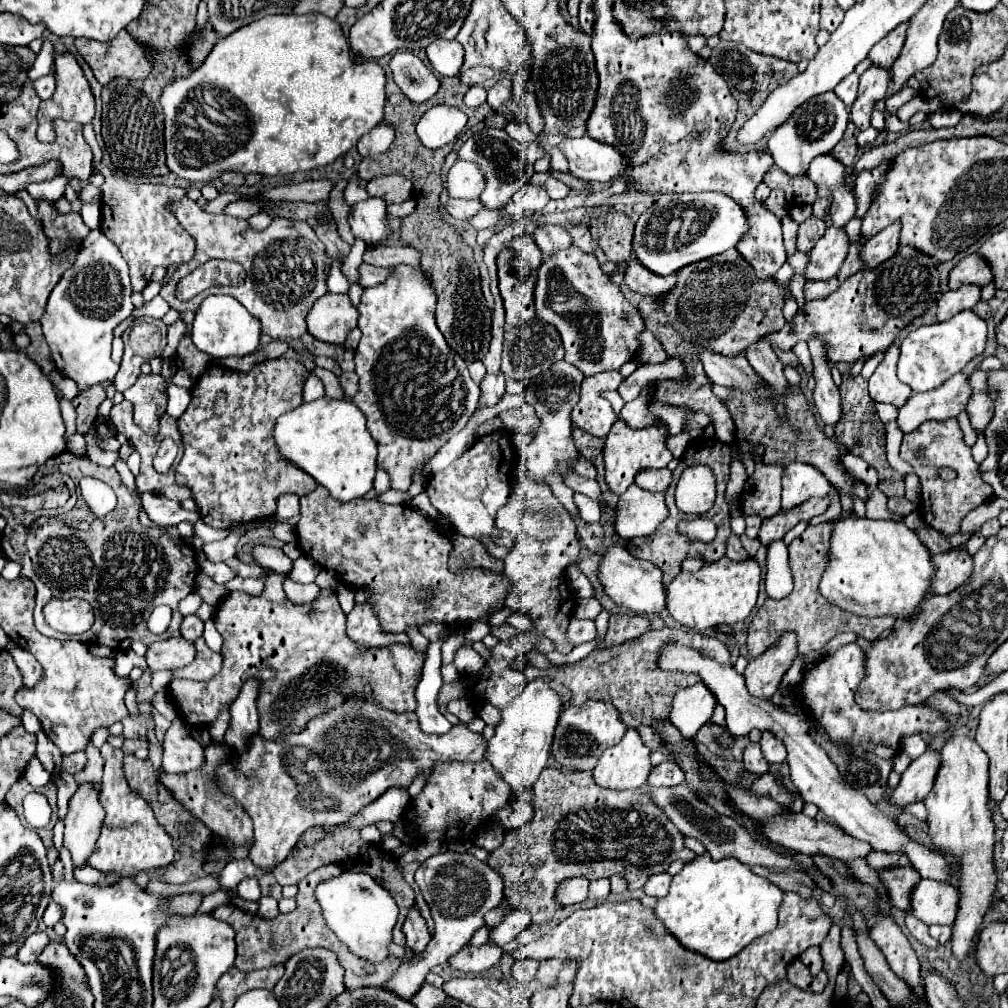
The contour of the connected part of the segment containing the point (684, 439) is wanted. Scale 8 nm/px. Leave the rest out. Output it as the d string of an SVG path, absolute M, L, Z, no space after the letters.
M682 431L682 433L666 439L666 447L668 447L668 451L672 453L674 459L680 459L680 457L682 457L682 453L684 453L686 447L688 447L688 443L690 443L690 435L688 435L686 431Z

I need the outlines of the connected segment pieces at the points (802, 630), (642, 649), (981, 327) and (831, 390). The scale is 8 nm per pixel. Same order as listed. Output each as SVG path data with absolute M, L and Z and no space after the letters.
M822 523L816 527L808 527L798 539L792 541L788 547L790 551L790 569L794 577L794 591L780 599L766 599L762 609L758 609L758 615L750 623L748 631L748 651L752 657L762 655L766 649L774 647L776 641L784 633L796 633L798 637L798 653L810 653L810 651L820 651L834 635L852 631L858 637L864 637L868 641L876 641L884 629L890 629L896 621L896 617L858 617L848 611L840 611L838 607L828 605L828 601L820 595L818 583L820 583L820 571L824 571L824 559L828 559L828 539L832 533L832 523Z
M668 627L660 631L646 631L644 635L630 639L618 647L594 650L586 659L574 664L566 664L566 667L550 663L544 654L534 650L529 653L528 661L529 665L550 671L550 676L554 681L572 689L574 693L572 703L584 703L588 699L604 701L618 709L620 719L626 727L638 727L640 723L656 725L668 717L672 695L676 695L678 689L690 687L700 681L696 679L696 675L672 675L670 671L660 671L656 667L656 651L664 643L670 643L670 641L696 647L698 651L704 651L704 655L708 655L710 659L720 659L720 663L730 663L730 653L726 645L718 641L716 637L704 637L692 629L668 629Z
M964 311L948 321L924 325L910 331L900 345L902 353L898 361L898 379L910 385L914 393L930 391L932 387L938 387L940 383L944 383L944 379L962 371L974 357L984 353L986 333L988 333L986 321L972 311Z
M810 339L810 353L814 363L816 391L814 391L814 407L824 425L836 425L842 419L842 399L840 391L830 377L828 359L824 359L824 345L820 339Z

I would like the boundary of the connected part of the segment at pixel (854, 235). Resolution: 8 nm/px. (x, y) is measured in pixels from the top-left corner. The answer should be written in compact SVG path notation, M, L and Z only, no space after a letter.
M854 216L846 225L846 235L848 235L849 242L858 242L860 236L862 219Z

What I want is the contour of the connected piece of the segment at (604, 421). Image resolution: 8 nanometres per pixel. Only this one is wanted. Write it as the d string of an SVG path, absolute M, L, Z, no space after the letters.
M606 371L594 377L586 377L580 387L580 403L572 417L576 427L592 433L592 435L606 435L616 421L616 413L612 405L600 397L600 391L616 391L624 377L620 371Z

